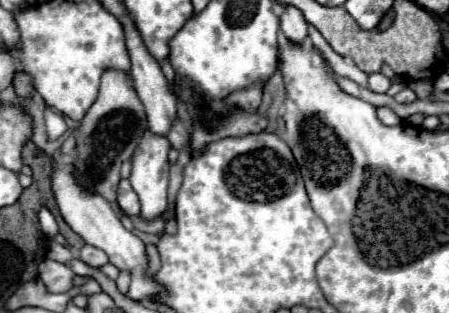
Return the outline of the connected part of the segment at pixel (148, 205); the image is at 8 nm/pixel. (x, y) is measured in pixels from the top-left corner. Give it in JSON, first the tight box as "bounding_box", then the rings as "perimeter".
{"bounding_box":[130,130,168,220],"perimeter":[[[146,130],[146,140],[140,142],[132,154],[130,184],[136,190],[142,204],[142,218],[152,220],[166,212],[168,190],[168,150],[166,136]]]}

